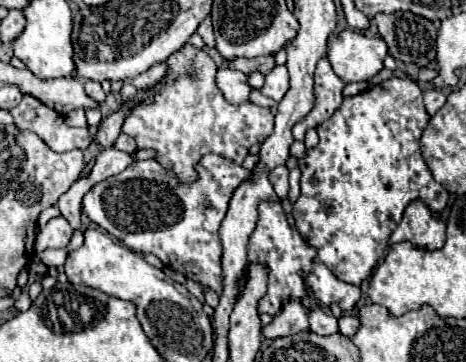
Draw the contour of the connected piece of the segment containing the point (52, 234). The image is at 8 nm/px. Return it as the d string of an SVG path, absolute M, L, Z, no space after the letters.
M63 216L49 220L47 226L35 238L35 252L39 254L49 248L65 248L69 244L71 236L73 236L73 228L69 226L69 222Z

